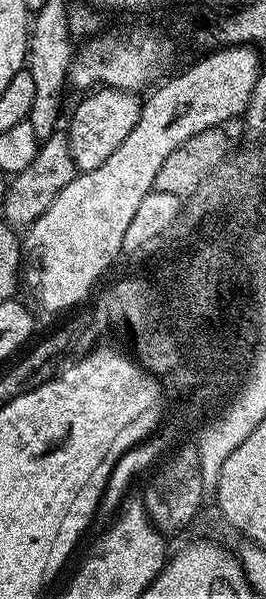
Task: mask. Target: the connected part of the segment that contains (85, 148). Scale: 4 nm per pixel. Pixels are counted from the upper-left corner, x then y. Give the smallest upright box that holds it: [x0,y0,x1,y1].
[66,87,141,172]

